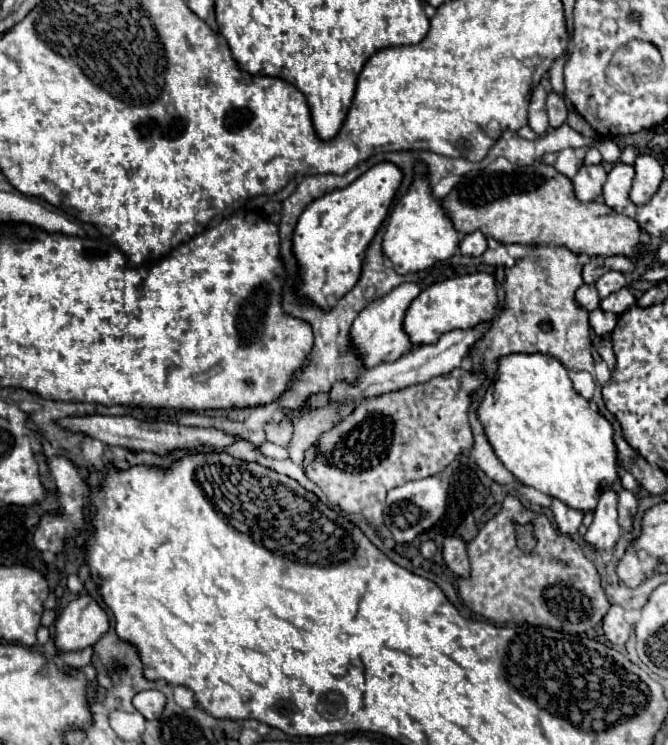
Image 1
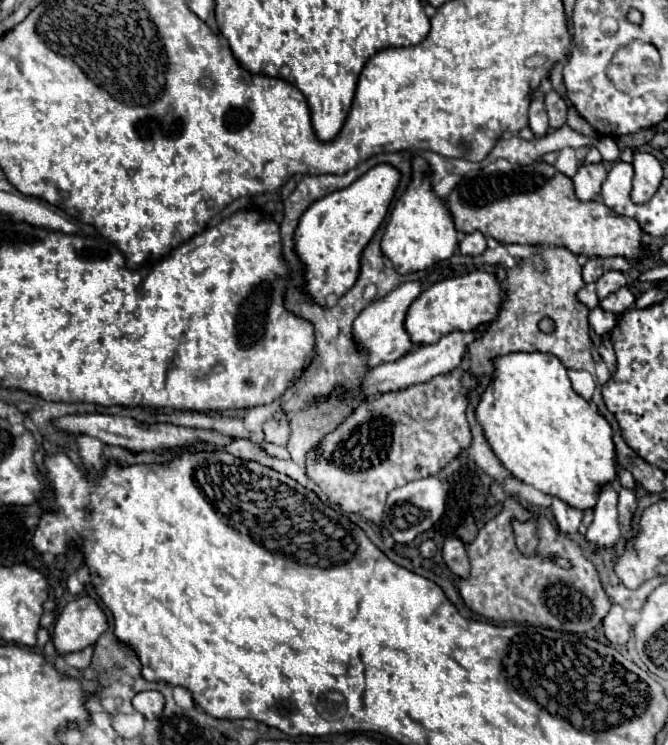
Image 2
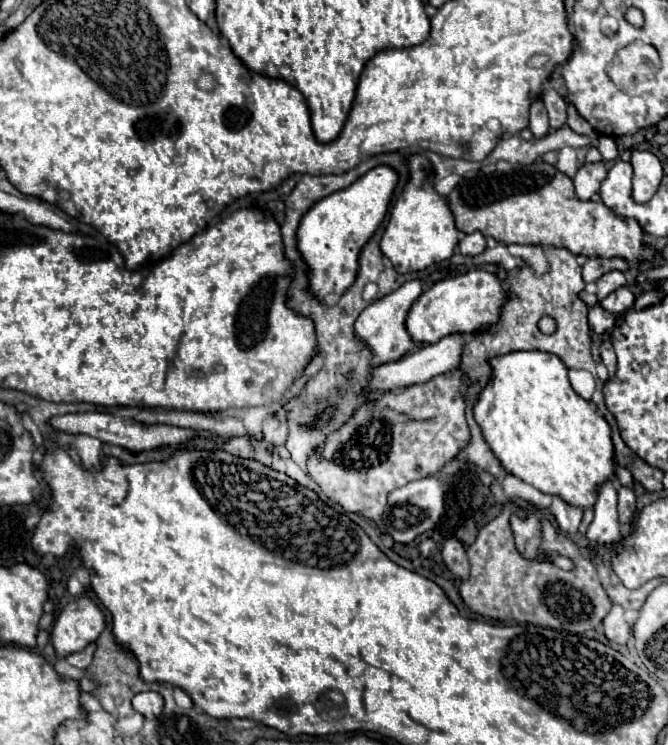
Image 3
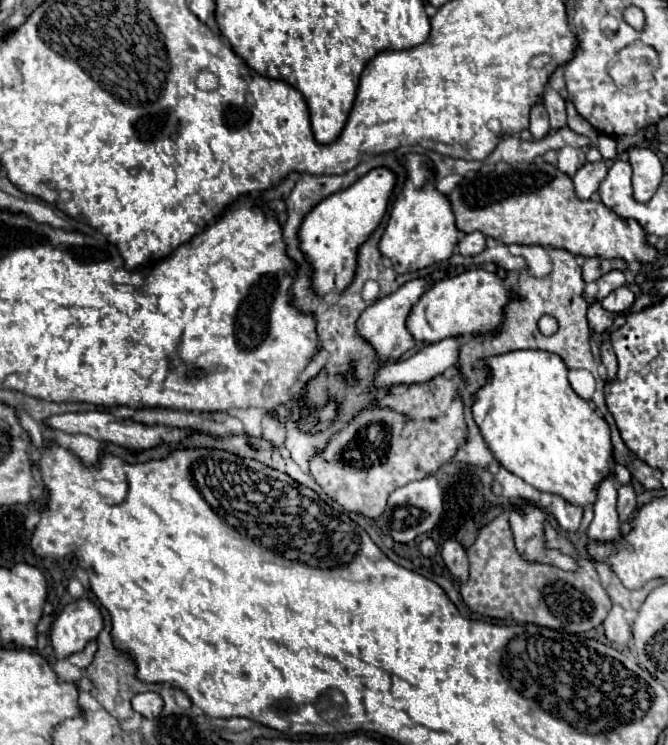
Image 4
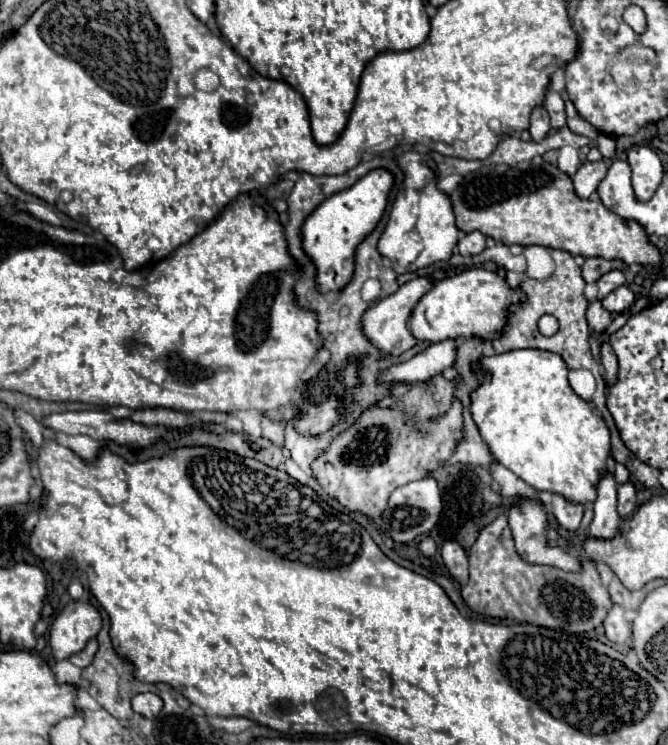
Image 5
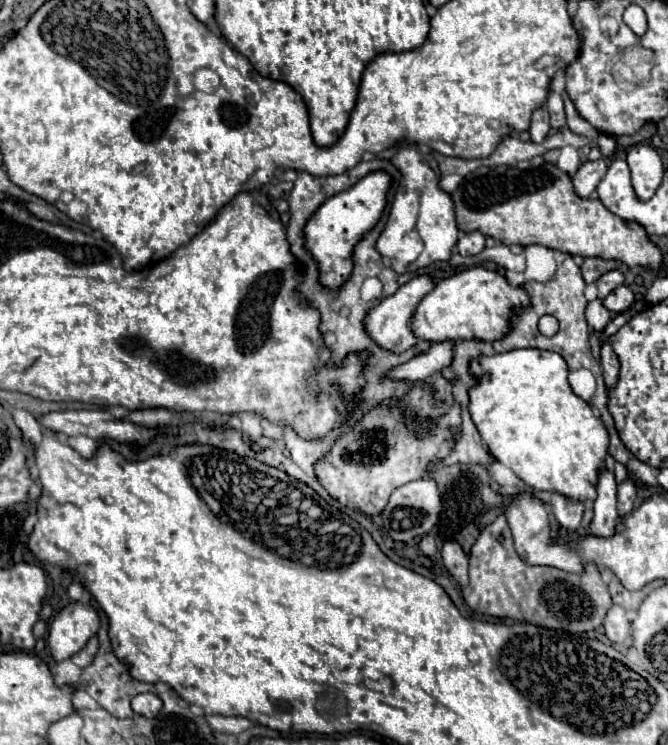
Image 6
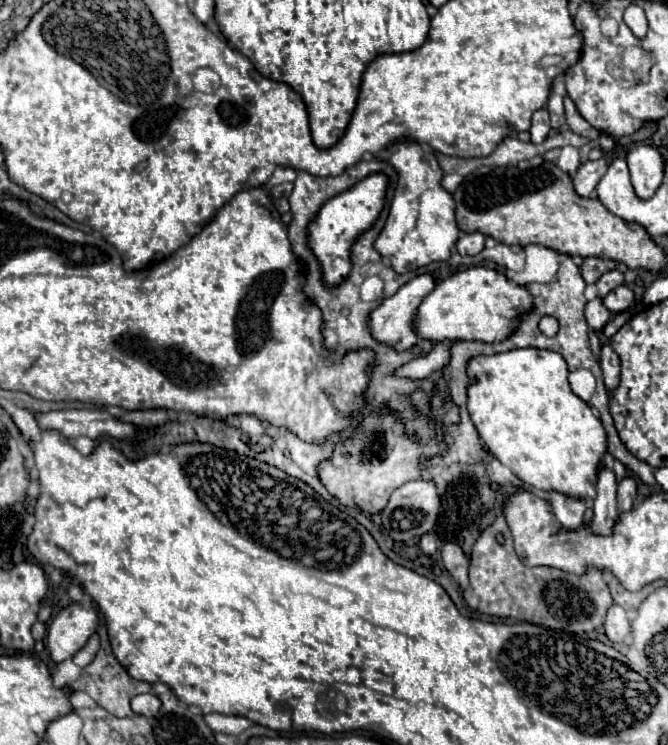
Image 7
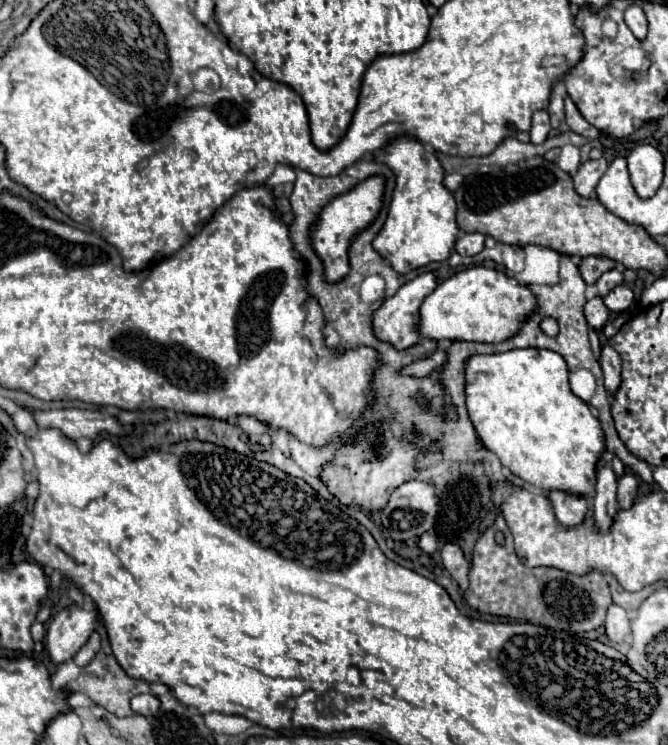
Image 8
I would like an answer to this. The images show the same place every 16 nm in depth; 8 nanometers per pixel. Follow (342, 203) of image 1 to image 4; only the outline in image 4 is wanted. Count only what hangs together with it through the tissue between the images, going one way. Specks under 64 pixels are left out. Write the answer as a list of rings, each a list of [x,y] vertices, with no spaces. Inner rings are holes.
[[[374,168],[350,188],[324,198],[300,226],[300,248],[314,266],[314,288],[318,294],[342,292],[354,278],[356,250],[374,232],[386,212],[396,176],[388,168]]]

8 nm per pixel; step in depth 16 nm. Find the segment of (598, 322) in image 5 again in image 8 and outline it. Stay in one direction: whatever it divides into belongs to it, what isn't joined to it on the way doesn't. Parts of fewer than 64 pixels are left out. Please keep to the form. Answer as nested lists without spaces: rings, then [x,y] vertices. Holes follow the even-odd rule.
[[[594,296],[592,300],[586,302],[584,306],[584,314],[586,314],[586,320],[588,324],[594,328],[594,330],[602,330],[608,316],[610,316],[610,310],[606,308],[606,304],[602,302],[600,296]]]

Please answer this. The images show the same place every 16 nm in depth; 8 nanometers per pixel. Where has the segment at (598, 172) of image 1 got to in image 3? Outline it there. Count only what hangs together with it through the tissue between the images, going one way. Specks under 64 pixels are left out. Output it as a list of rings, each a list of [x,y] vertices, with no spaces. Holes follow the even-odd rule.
[[[594,162],[594,164],[584,164],[574,180],[574,188],[576,188],[576,196],[580,200],[590,200],[594,198],[594,194],[598,192],[602,180],[606,178],[606,164],[604,162]]]

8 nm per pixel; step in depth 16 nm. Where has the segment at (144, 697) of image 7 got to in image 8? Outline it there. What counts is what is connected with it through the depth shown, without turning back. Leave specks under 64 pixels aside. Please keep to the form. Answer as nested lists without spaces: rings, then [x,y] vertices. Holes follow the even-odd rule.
[[[138,694],[132,698],[132,710],[142,716],[154,716],[160,708],[160,700],[152,694]]]

